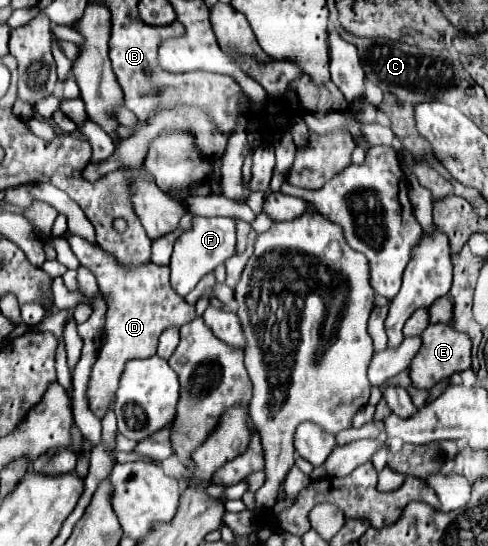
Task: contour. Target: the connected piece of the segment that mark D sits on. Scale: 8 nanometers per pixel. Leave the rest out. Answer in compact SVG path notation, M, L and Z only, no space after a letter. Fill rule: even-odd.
M69 236L67 242L71 250L79 258L81 266L89 268L95 274L97 286L107 296L107 340L99 348L97 362L91 368L89 384L87 384L87 404L89 410L103 418L107 408L115 400L115 392L119 388L119 378L125 368L125 362L131 358L147 358L157 352L159 334L169 326L183 326L195 318L195 308L189 306L169 284L169 268L147 262L147 266L127 268L117 262L113 254L103 252L99 244L91 244L81 236Z

